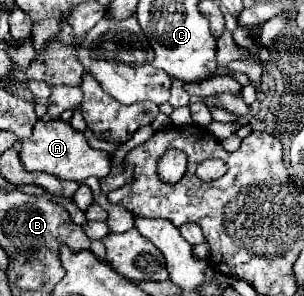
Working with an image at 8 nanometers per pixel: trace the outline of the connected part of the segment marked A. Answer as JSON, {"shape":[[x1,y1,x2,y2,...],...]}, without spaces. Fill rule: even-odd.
{"shape":[[46,120,46,122,36,122,34,132,26,144,20,144,18,148,20,160,28,172,46,172,52,174,60,180,76,180,82,182,90,176,104,178,110,172,112,166,112,156,104,150,94,150,90,148,86,136,80,130,74,130,68,122,64,120]]}

